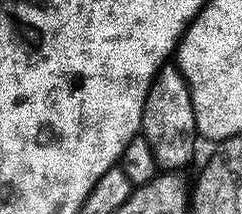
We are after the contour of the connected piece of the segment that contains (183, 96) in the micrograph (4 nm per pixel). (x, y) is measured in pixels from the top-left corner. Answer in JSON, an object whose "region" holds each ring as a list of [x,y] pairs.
{"region":[[[166,62],[149,87],[149,93],[143,106],[140,135],[147,138],[153,155],[154,165],[161,170],[181,170],[193,160],[193,151],[197,148],[199,133],[195,122],[195,110],[191,102],[189,84],[181,75],[176,63]]]}

